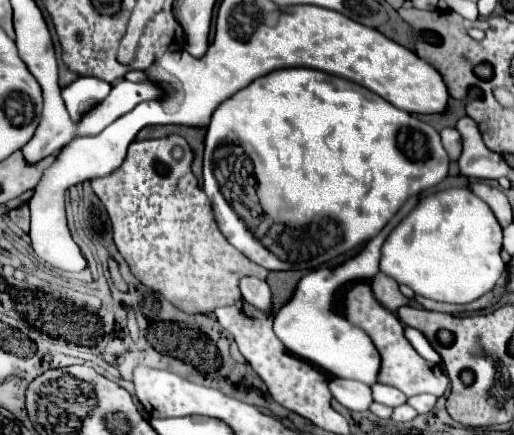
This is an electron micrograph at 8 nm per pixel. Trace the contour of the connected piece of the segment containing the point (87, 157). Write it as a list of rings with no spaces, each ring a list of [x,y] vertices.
[[[63,149],[59,151],[59,155],[55,157],[53,165],[43,173],[41,181],[35,187],[35,193],[29,201],[31,207],[31,243],[33,243],[33,251],[47,261],[49,265],[63,269],[63,271],[81,271],[85,269],[87,261],[81,255],[81,249],[77,247],[77,243],[73,241],[69,227],[67,227],[67,219],[65,219],[65,205],[63,205],[63,195],[71,185],[95,179],[95,177],[105,177],[109,175],[113,169],[117,169],[123,161],[125,153],[63,153]]]

